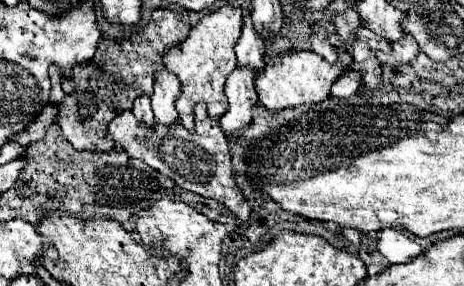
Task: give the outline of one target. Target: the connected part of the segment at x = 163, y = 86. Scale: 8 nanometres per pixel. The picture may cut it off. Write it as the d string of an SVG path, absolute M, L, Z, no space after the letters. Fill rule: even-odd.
M167 68L155 72L155 92L151 96L151 106L157 122L169 126L179 122L179 114L175 102L181 94L181 82Z

